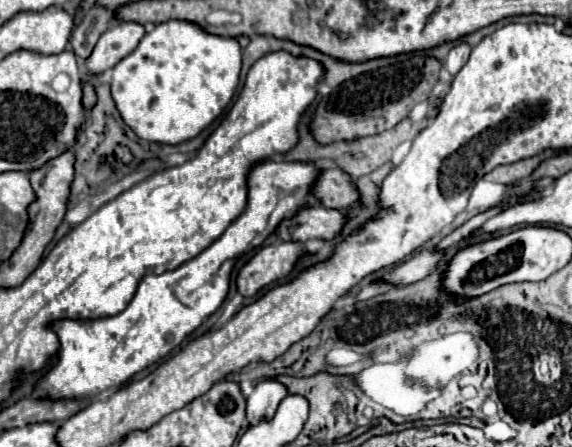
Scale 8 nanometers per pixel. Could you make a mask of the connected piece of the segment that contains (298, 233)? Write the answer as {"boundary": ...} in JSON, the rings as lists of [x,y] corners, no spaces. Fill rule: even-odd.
{"boundary":[[[316,204],[298,212],[296,224],[284,220],[278,228],[278,236],[282,236],[282,240],[296,240],[296,242],[306,242],[310,238],[334,240],[336,236],[340,236],[346,222],[348,218],[342,210],[332,210],[322,204]]]}

